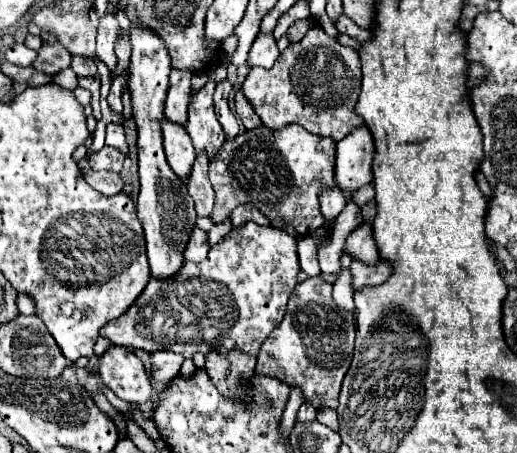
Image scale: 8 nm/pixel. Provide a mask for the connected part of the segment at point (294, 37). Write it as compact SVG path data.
M300 20L300 22L296 22L294 26L290 26L290 28L288 28L290 42L300 42L308 30L310 30L310 24L308 24L308 20Z

